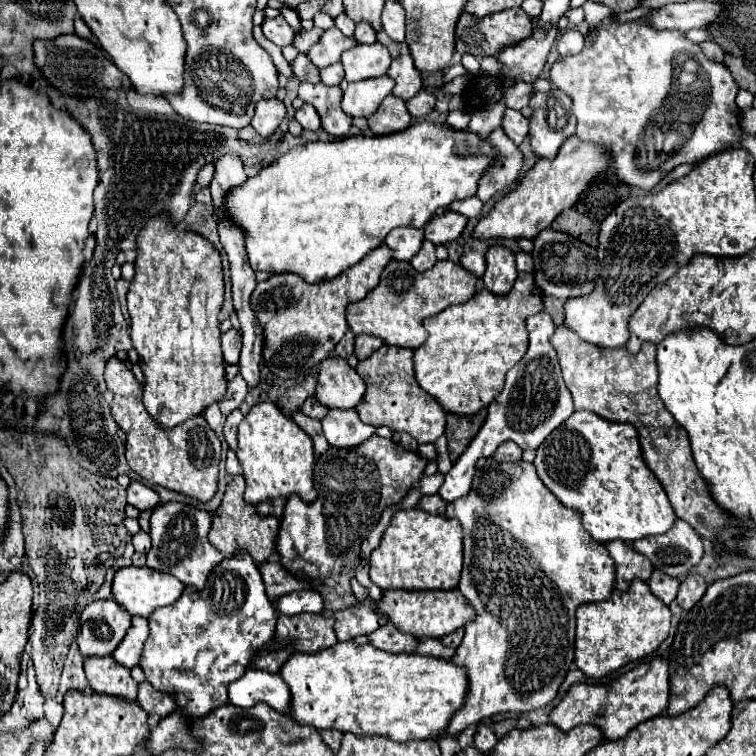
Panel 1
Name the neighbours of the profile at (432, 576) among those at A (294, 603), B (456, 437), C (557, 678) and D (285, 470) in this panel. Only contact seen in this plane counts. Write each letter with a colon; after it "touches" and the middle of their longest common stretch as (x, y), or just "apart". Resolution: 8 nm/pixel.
A: apart
B: apart
C: touches (463, 550)
D: apart

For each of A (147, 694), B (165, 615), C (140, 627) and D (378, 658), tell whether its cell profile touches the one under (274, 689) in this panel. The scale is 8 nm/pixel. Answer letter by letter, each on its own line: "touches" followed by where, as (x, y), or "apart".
A: apart
B: touches (234, 681)
C: apart
D: touches (286, 688)

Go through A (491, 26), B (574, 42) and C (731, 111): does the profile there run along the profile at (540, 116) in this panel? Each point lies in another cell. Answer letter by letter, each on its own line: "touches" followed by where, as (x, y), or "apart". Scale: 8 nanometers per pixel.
A: apart
B: apart
C: touches (571, 106)

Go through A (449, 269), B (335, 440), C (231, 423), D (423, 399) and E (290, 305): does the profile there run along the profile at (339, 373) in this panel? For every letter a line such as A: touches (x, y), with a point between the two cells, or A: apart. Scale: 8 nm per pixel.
A: apart
B: touches (341, 409)
C: apart
D: touches (365, 386)
E: touches (321, 362)

